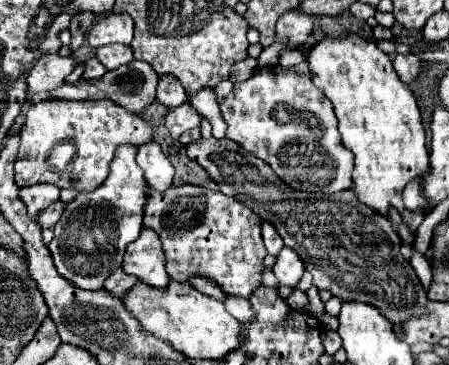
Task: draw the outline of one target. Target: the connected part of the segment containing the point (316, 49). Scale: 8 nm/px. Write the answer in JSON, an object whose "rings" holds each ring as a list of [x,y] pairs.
{"rings":[[[325,36],[319,44],[315,44],[309,52],[309,68],[313,72],[313,84],[323,90],[323,94],[331,100],[335,108],[335,116],[339,120],[339,132],[343,138],[343,146],[353,152],[355,156],[355,170],[353,170],[353,192],[357,192],[357,200],[361,204],[375,208],[375,212],[381,212],[381,216],[389,214],[389,208],[395,208],[401,214],[401,222],[407,224],[407,228],[417,234],[419,224],[423,222],[425,214],[431,208],[419,208],[419,210],[407,210],[403,204],[403,188],[413,180],[423,176],[429,170],[429,154],[425,152],[425,132],[421,124],[421,114],[417,100],[413,92],[403,84],[389,60],[387,54],[383,54],[375,40],[365,40],[361,36],[347,36],[347,38],[331,38]]]}

